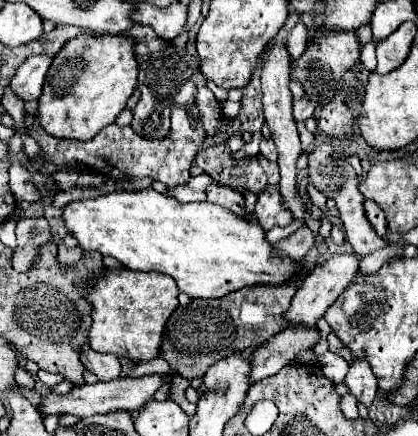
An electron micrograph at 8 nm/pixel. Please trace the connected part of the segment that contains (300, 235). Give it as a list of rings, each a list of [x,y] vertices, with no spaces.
[[[299,227],[293,235],[275,243],[273,251],[277,257],[289,257],[293,261],[301,261],[313,243],[315,243],[315,235],[309,231],[309,227]]]

